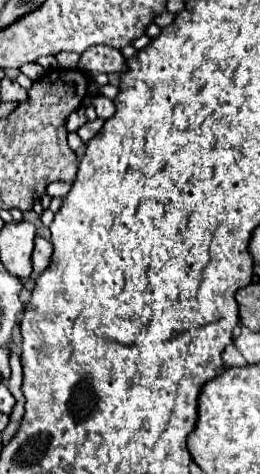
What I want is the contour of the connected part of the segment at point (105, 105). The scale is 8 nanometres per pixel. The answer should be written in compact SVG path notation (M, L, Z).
M97 96L93 100L93 106L95 106L95 112L97 112L97 118L101 118L101 120L109 120L115 114L115 104L105 96Z

